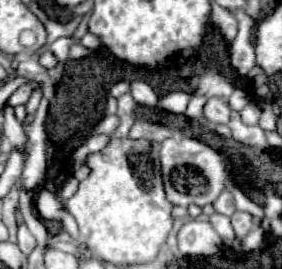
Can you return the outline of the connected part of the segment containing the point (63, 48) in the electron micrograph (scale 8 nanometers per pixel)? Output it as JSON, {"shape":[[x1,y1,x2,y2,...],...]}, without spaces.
{"shape":[[59,38,59,40,55,40,55,42,51,44,51,52,53,52,61,62,65,62,65,60,69,58,69,50,71,50,73,44,79,44,79,40,77,40,77,38]]}

